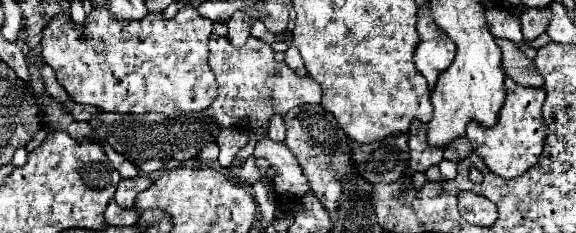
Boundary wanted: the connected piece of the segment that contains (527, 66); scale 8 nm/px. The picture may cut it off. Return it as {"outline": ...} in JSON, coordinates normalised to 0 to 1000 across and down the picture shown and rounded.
{"outline":[[[863,163],[859,180],[873,215],[873,292],[884,335],[891,335],[905,369],[922,369],[922,378],[943,369],[943,335],[932,309],[925,258],[915,249],[901,197],[873,163]]]}

